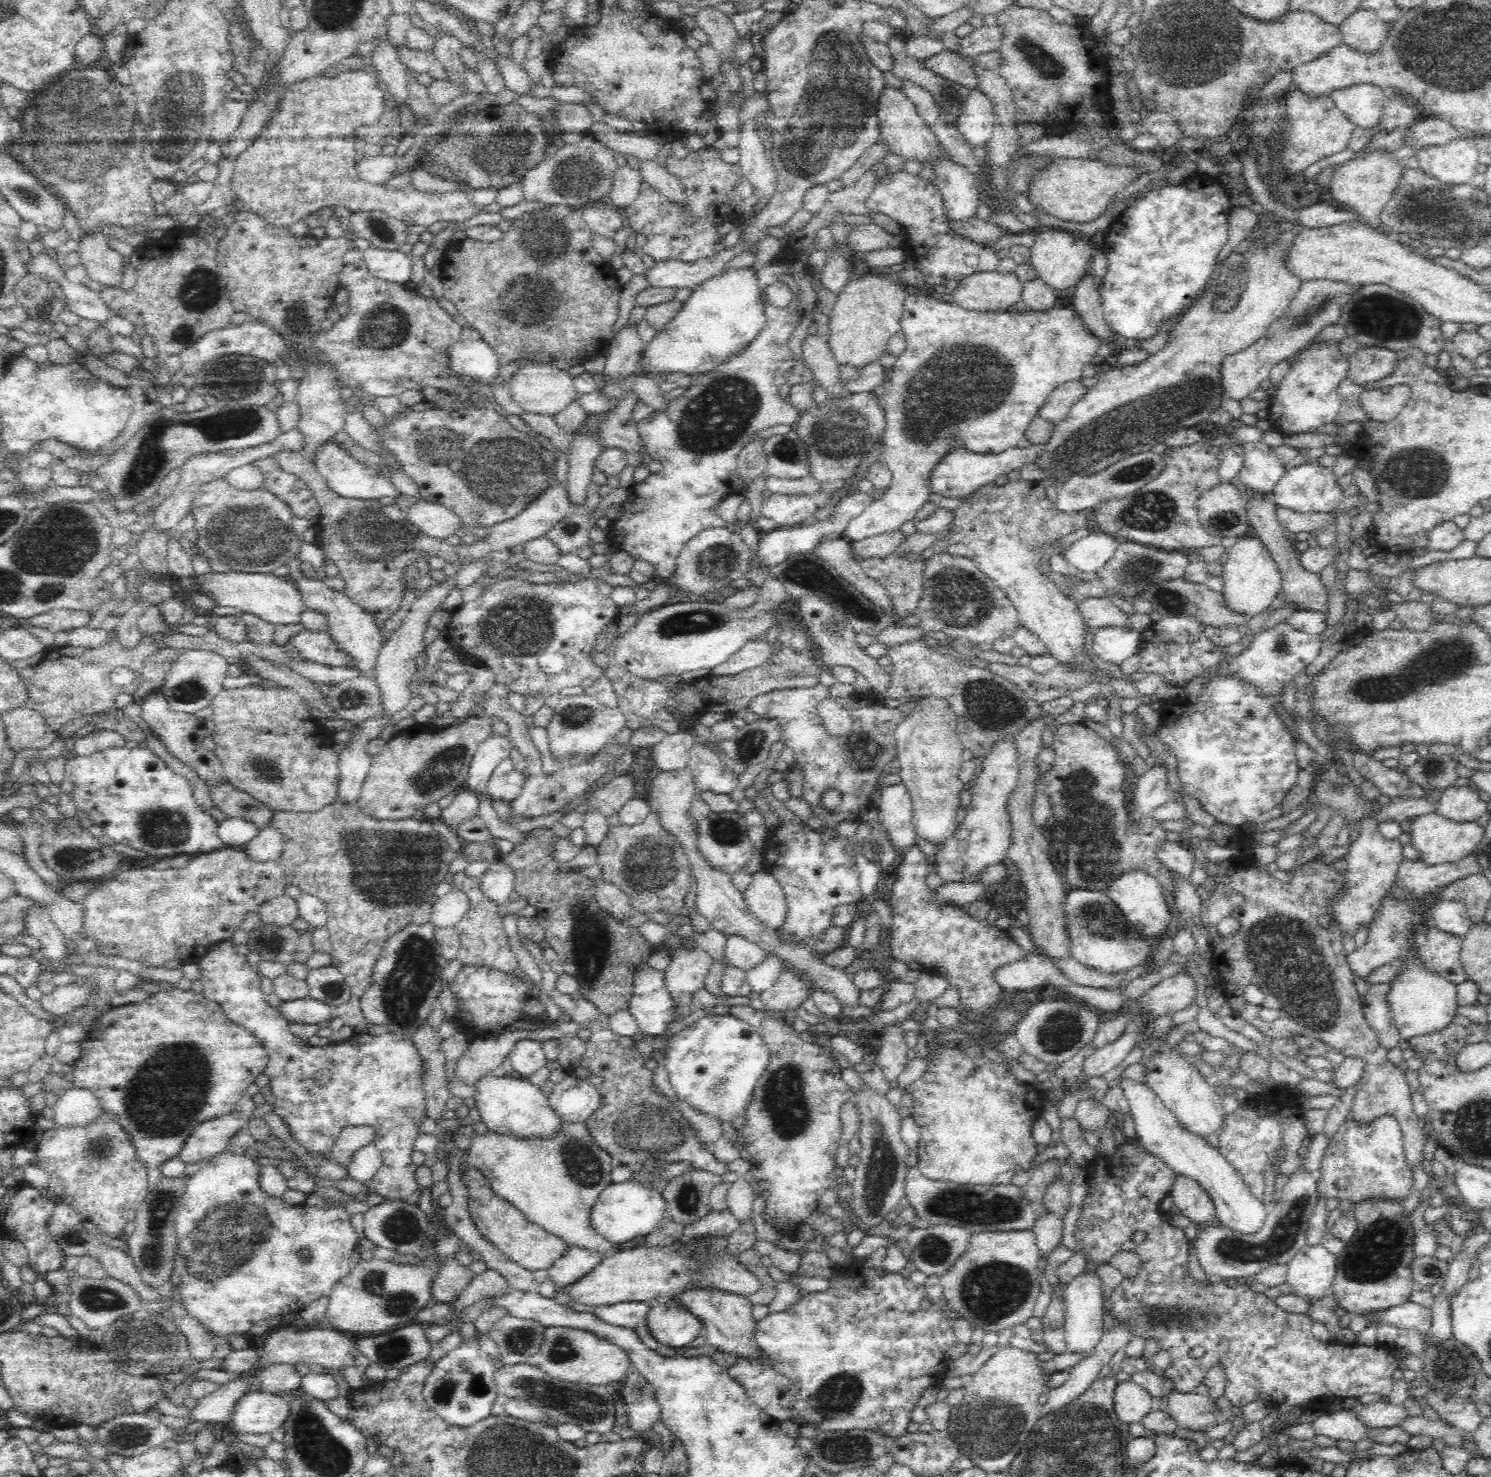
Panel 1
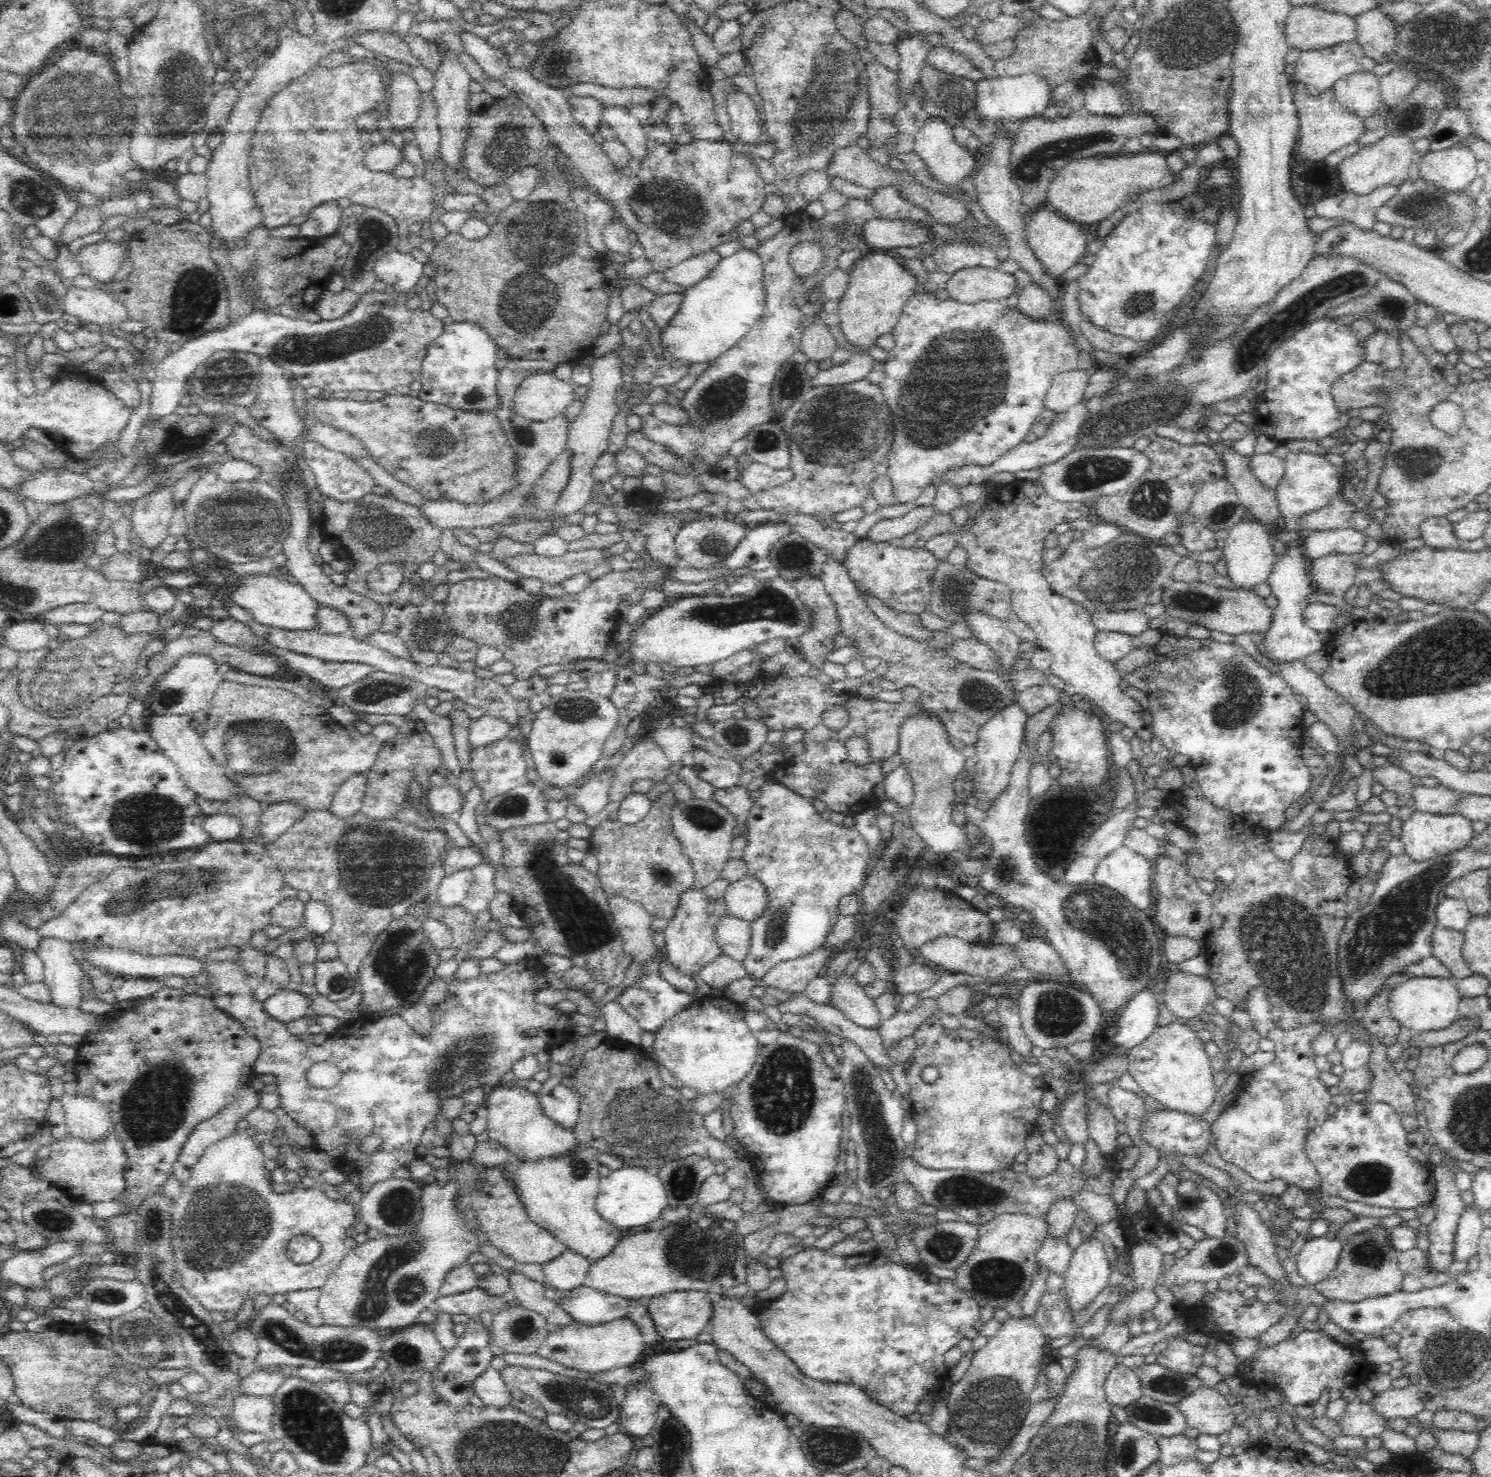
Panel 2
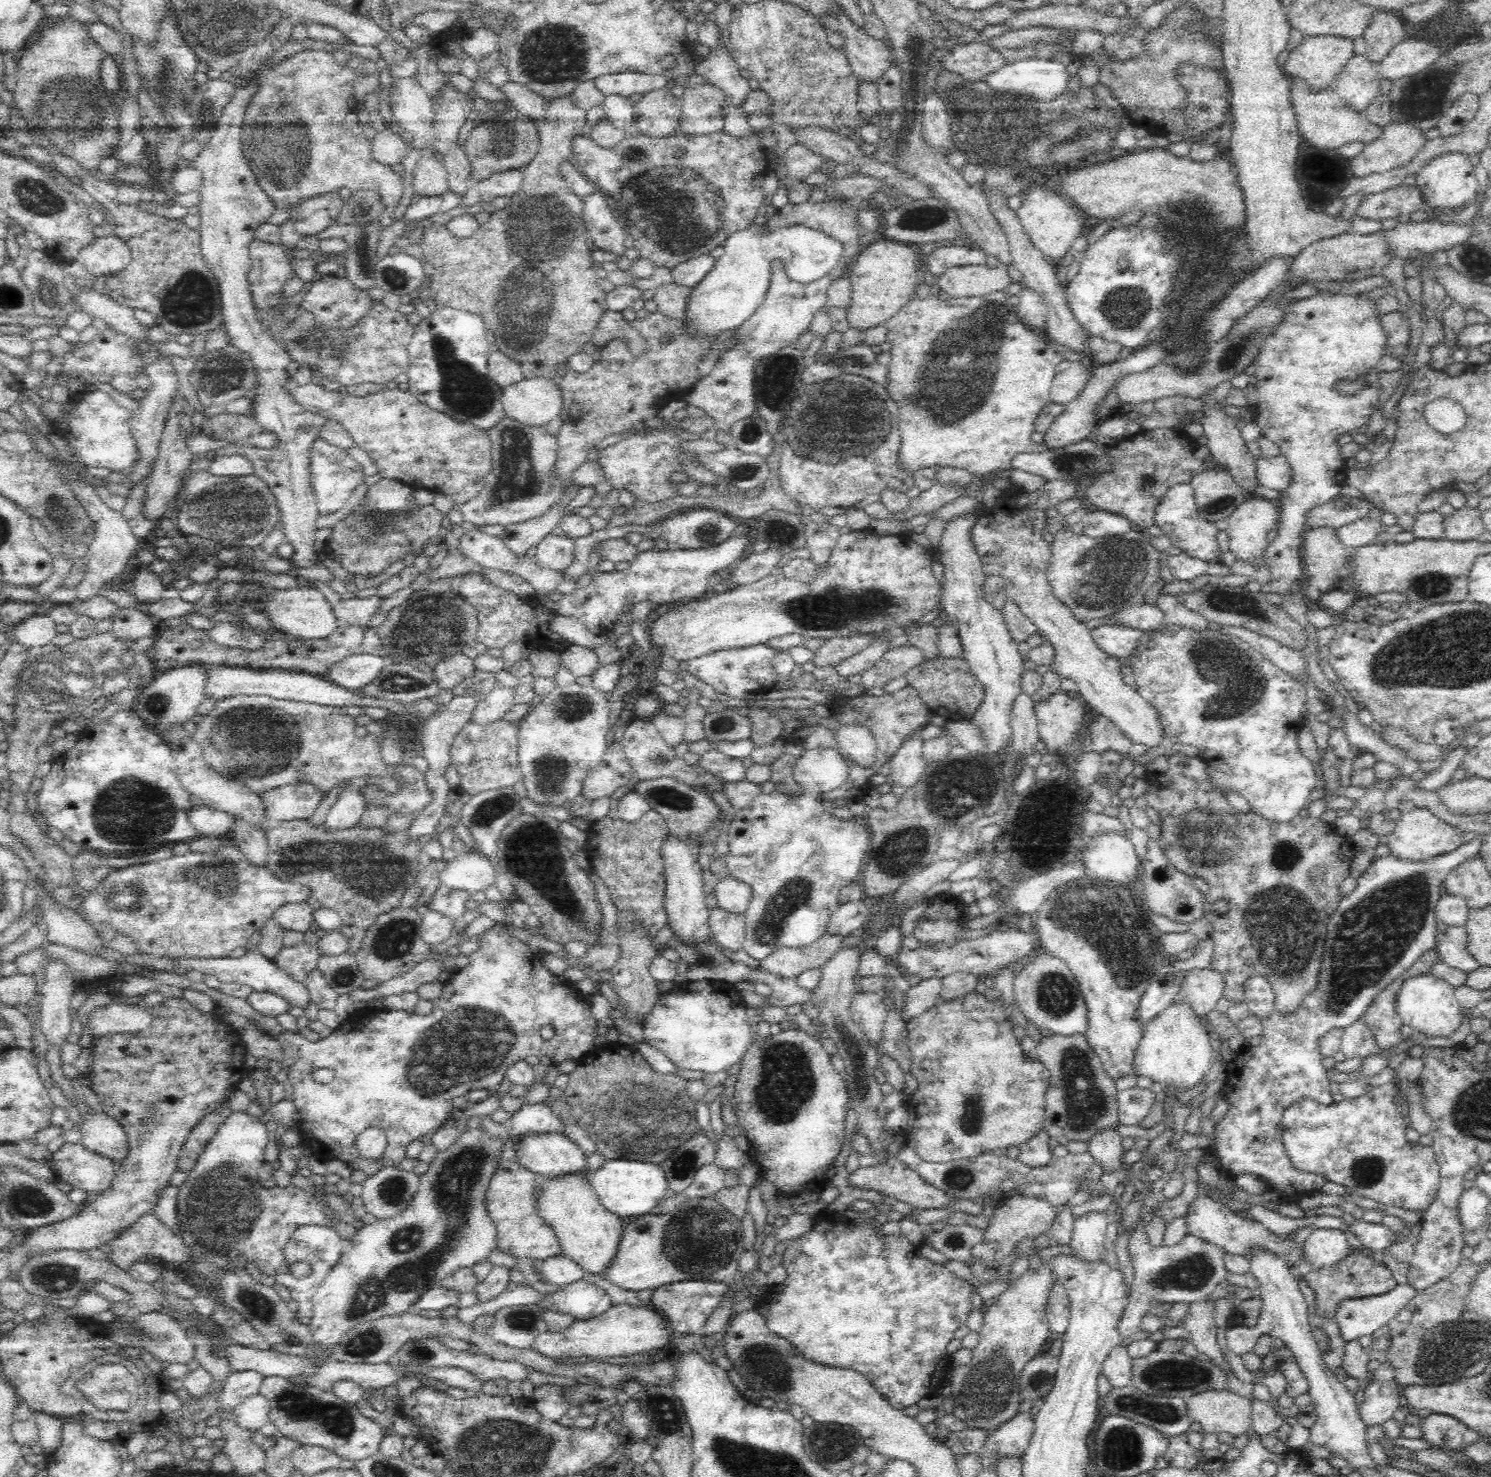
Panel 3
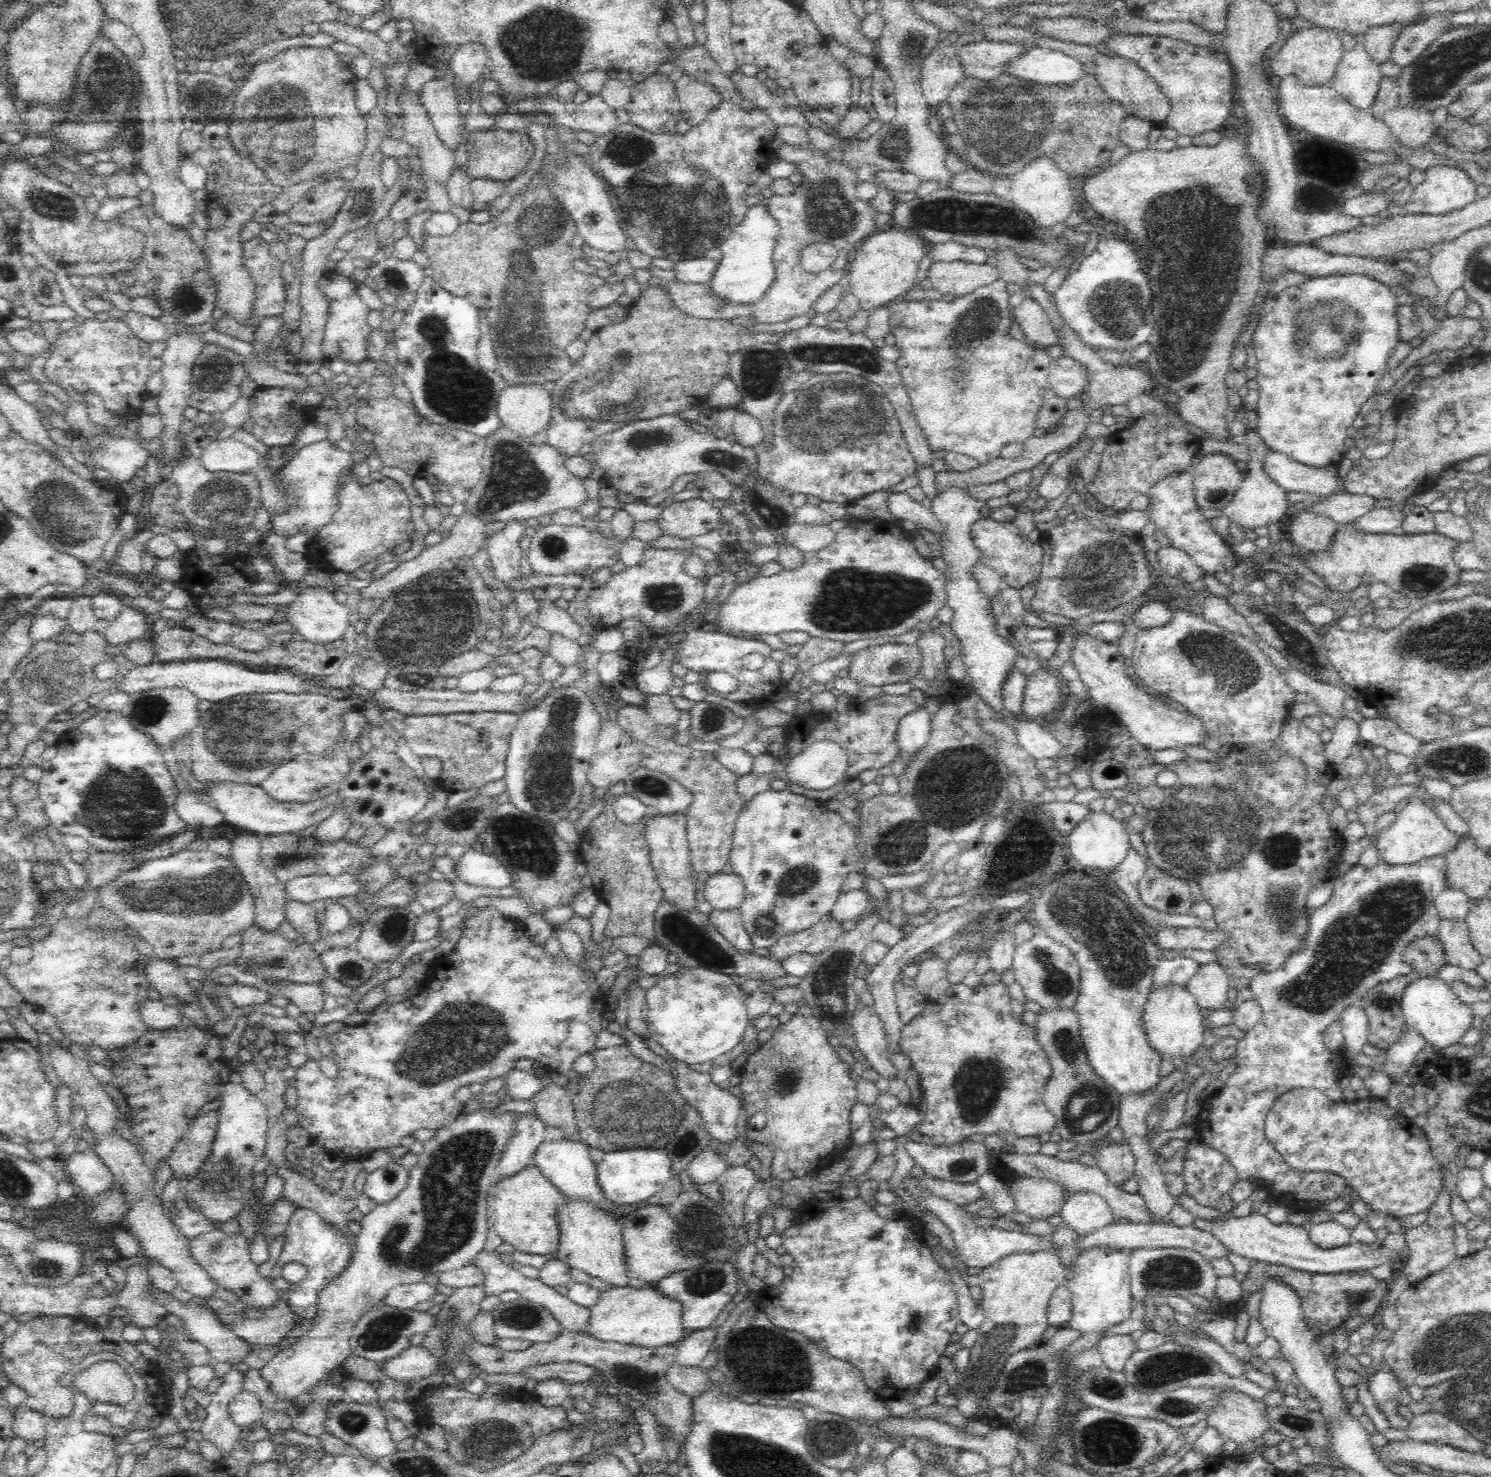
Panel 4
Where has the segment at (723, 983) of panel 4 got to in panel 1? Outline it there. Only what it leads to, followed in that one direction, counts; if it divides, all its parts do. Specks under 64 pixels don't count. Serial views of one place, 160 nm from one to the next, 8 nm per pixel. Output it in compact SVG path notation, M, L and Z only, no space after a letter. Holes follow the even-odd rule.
M727 1011L704 1015L694 1024L686 1026L683 1030L680 1029L667 1040L663 1052L665 1052L664 1062L670 1083L678 1100L688 1102L703 1114L716 1116L721 1123L731 1123L732 1120L744 1116L746 1106L750 1104L752 1090L770 1064L770 1053L756 1028Z

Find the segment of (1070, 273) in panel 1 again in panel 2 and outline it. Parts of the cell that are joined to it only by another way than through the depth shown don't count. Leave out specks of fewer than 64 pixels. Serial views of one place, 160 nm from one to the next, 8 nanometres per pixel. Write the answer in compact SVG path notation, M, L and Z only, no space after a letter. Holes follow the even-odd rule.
M1037 206L1032 214L1028 212L1028 224L1025 229L1032 251L1037 255L1044 269L1059 280L1062 280L1065 272L1079 263L1081 257L1088 254L1087 236L1084 236L1082 228L1062 218L1052 206Z

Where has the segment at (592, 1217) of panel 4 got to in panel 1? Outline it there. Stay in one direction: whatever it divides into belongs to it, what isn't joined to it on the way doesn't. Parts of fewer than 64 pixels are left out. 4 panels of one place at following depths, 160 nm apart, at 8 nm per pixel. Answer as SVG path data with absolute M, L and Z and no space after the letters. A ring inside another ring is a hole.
M564 1123L561 1132L550 1141L540 1139L514 1139L513 1137L502 1137L487 1131L482 1135L474 1135L470 1147L465 1150L467 1164L478 1169L488 1178L494 1193L508 1200L523 1216L534 1225L540 1227L547 1233L561 1238L568 1246L593 1250L600 1254L610 1255L618 1249L604 1238L591 1222L594 1204L605 1186L612 1182L610 1179L611 1169L614 1165L612 1158L599 1148L582 1123Z

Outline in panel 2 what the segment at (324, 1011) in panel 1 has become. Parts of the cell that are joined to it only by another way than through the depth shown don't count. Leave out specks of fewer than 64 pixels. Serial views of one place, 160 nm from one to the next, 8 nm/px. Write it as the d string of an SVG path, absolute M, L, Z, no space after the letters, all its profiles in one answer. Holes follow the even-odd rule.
M278 989L270 998L261 1002L264 1012L280 1022L290 1022L310 1014L310 999L302 992Z

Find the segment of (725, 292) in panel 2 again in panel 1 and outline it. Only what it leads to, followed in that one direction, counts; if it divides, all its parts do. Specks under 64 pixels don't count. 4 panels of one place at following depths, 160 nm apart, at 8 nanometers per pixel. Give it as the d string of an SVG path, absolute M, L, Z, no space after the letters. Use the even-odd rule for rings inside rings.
M752 266L746 268L726 268L720 274L706 279L695 288L678 314L646 345L641 352L640 366L644 376L658 382L662 374L670 373L675 378L688 375L695 378L698 375L712 373L714 369L728 358L738 354L756 338L765 323L765 304L762 291L758 286L757 271Z

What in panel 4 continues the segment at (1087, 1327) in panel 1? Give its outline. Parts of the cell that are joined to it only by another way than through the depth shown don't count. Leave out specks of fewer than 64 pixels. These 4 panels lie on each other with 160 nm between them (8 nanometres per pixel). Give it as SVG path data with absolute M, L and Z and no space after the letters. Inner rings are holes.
M1070 1189L1066 1191L1067 1198L1059 1215L1063 1224L1076 1231L1080 1238L1113 1224L1114 1216L1100 1193Z

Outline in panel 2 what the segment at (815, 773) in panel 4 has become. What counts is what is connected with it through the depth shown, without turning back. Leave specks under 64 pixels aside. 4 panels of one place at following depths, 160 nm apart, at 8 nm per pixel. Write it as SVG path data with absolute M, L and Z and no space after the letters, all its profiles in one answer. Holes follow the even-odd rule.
M776 782L764 784L760 791L760 797L754 801L745 822L746 846L741 856L748 876L760 882L767 894L764 910L750 922L750 946L743 960L752 977L764 977L767 970L782 959L800 958L826 943L839 915L840 899L850 893L860 893L866 882L866 866L870 859L864 835L855 826L839 826L829 819L823 820L814 809L813 800Z

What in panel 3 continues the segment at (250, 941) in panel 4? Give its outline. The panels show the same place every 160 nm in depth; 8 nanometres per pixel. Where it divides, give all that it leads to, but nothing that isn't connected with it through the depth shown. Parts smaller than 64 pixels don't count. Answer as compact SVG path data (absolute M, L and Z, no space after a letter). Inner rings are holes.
M302 942L296 946L283 946L275 956L274 962L290 978L303 982L310 976L310 973L317 969L320 955L316 944L310 945Z

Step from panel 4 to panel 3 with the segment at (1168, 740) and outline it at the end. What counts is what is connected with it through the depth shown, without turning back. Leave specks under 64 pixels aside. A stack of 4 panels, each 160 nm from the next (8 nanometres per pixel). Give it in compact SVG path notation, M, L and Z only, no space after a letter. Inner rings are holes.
M1050 479L1045 481L1042 489L1034 492L1026 492L1022 487L1014 492L1002 492L998 503L991 508L986 508L974 524L972 530L972 542L982 559L982 568L985 575L1002 575L1007 588L1007 598L1010 598L1022 613L1035 625L1037 634L1044 641L1050 642L1054 648L1054 661L1052 666L1060 675L1061 679L1074 680L1078 685L1079 697L1088 708L1092 708L1097 714L1106 716L1110 722L1114 723L1123 734L1132 741L1133 744L1143 744L1146 748L1156 748L1162 739L1165 738L1165 726L1158 715L1156 707L1146 701L1144 697L1135 689L1122 681L1121 667L1118 659L1104 653L1096 644L1092 637L1092 630L1085 623L1073 618L1074 615L1064 607L1062 603L1056 601L1050 593L1050 586L1047 580L1047 564L1051 557L1050 543L1044 540L1043 534L1046 530L1046 510L1055 508L1057 502L1078 498L1076 484L1070 479Z

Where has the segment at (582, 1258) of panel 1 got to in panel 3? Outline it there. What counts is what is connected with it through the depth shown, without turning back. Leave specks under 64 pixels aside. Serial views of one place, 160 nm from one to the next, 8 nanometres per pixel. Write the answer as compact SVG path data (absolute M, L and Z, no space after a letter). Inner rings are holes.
M561 1254L543 1260L540 1268L541 1280L558 1288L580 1280L584 1273L585 1270L582 1270L578 1264Z

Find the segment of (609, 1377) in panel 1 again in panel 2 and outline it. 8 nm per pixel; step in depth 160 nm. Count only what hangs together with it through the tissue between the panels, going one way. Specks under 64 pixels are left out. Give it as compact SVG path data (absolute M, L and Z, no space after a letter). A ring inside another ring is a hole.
M629 1316L618 1317L594 1326L574 1321L549 1331L541 1345L537 1351L539 1357L589 1373L639 1364L642 1355L649 1351L642 1329Z

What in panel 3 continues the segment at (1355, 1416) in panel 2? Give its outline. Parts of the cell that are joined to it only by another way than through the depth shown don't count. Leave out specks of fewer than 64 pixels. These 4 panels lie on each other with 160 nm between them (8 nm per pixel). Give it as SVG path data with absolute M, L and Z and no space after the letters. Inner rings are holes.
M1373 1381L1363 1390L1363 1401L1359 1406L1360 1416L1366 1428L1381 1425L1393 1416L1400 1404L1398 1384L1392 1381Z

